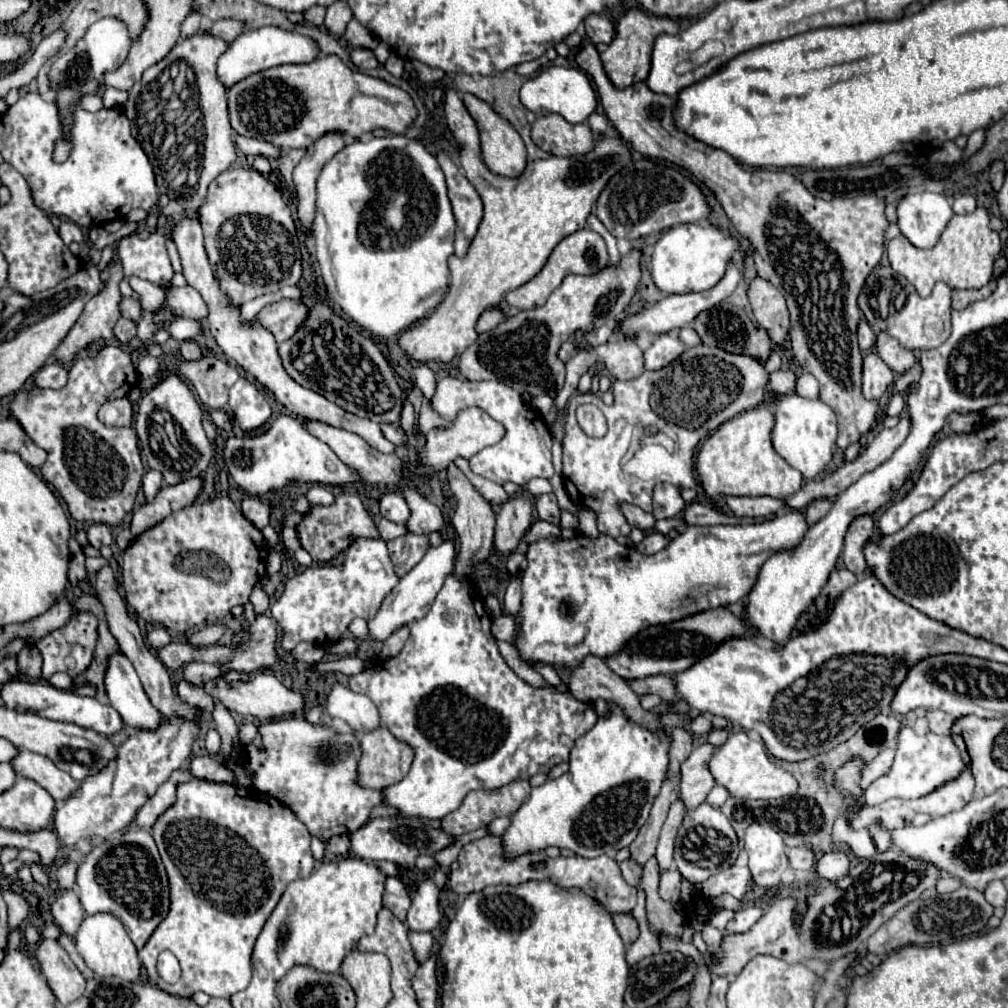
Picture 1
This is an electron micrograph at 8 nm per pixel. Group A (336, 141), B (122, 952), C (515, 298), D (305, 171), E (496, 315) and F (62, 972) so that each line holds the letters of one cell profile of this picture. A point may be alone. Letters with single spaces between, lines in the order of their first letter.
A D
B
C
E
F

